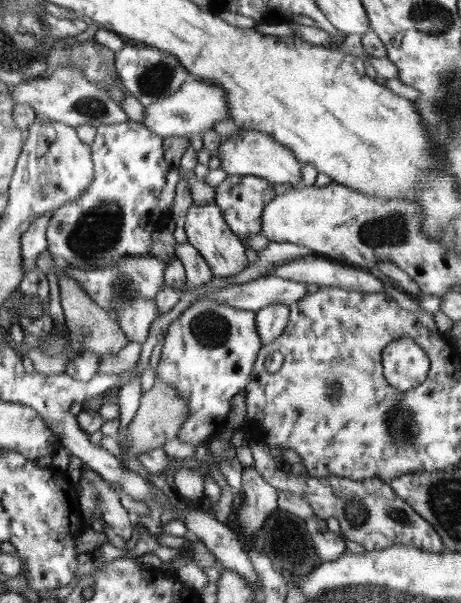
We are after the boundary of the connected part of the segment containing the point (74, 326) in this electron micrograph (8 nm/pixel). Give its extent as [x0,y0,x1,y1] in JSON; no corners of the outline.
[35,250,129,370]

